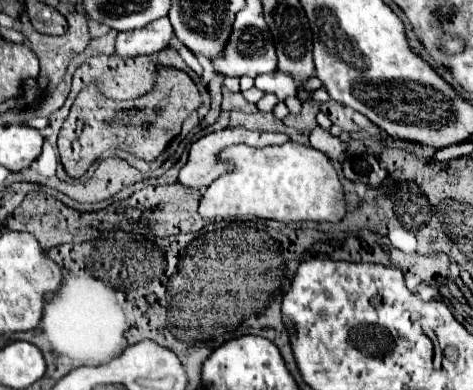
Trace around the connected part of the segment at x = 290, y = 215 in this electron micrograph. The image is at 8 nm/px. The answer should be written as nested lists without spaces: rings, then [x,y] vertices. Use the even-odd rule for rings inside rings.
[[[286,141],[284,145],[274,145],[274,147],[244,147],[244,145],[234,145],[222,151],[222,159],[234,163],[234,171],[218,177],[206,193],[200,199],[200,215],[206,219],[214,217],[240,217],[240,215],[256,215],[264,219],[278,219],[284,223],[290,221],[340,221],[346,213],[344,201],[342,201],[342,185],[338,181],[338,175],[334,167],[330,165],[330,159],[316,151],[314,147],[300,145],[294,141]]]

